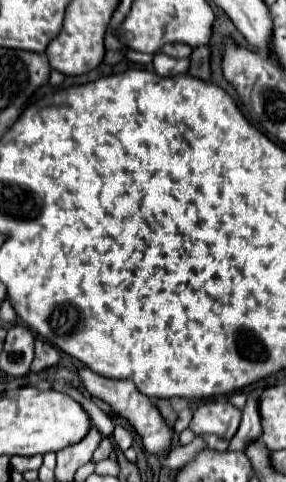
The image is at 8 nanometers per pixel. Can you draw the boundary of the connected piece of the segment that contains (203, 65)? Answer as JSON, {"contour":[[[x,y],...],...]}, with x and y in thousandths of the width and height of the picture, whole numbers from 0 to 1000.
{"contour":[[[689,98],[661,122],[668,122],[661,156],[731,168],[738,164],[738,98]]]}

